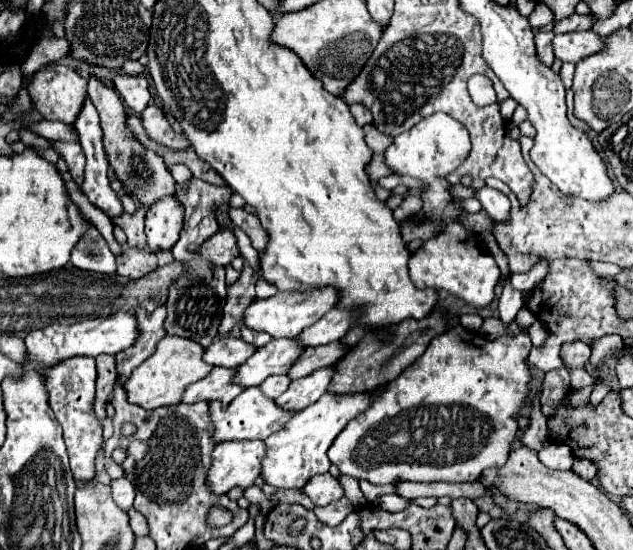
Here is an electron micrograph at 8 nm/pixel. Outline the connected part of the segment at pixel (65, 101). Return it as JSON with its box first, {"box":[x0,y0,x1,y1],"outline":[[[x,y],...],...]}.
{"box":[30,65,88,125],"outline":[[[50,65],[46,71],[34,75],[30,95],[44,119],[74,125],[86,99],[86,85],[88,79],[80,77],[74,69]]]}

